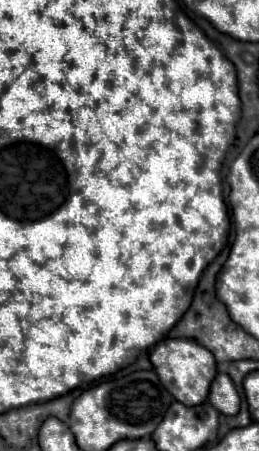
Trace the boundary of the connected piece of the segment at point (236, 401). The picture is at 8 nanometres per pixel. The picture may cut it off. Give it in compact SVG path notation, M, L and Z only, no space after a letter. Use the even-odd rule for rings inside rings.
M222 372L216 374L216 378L212 380L208 400L222 414L236 414L240 408L240 396L234 388L232 378L228 374L222 374Z

